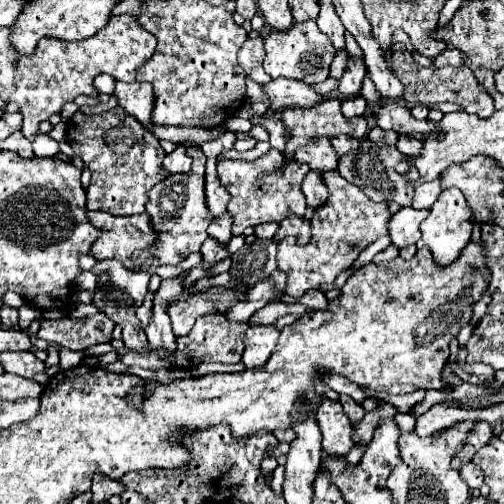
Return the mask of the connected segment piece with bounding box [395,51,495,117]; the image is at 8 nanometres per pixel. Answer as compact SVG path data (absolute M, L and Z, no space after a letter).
M407 51L407 69L401 73L395 73L395 77L403 83L403 99L407 103L415 103L415 105L431 105L431 103L455 103L459 105L463 111L467 113L475 113L479 117L487 117L491 115L493 109L493 99L487 95L487 91L483 91L483 87L479 87L475 75L465 65L461 67L443 67L435 69L435 67L421 67L413 61L411 51Z

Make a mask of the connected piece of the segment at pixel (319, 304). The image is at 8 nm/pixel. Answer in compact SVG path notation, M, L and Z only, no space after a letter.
M309 291L307 295L303 295L303 301L299 301L299 303L303 303L303 305L307 305L307 307L311 307L311 309L327 309L327 297L325 297L325 293L321 293L321 291Z

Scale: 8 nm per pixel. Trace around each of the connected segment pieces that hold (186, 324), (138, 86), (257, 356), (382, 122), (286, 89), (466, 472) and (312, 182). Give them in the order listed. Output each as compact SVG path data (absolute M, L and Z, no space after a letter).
M195 299L195 303L181 303L175 307L167 307L167 315L171 317L173 335L175 337L187 335L193 327L195 319L199 315L205 315L207 311L211 311L211 307L207 307L207 303L203 303L203 299Z
M117 83L115 97L119 99L119 107L123 107L125 113L133 115L147 131L153 131L155 123L151 113L155 105L155 91L151 83Z
M251 325L245 333L245 351L243 351L245 367L249 369L267 363L267 359L275 349L277 339L279 331L275 325Z
M385 101L379 105L379 109L373 113L377 127L381 129L393 129L397 133L407 133L413 135L415 139L421 139L421 135L425 135L427 131L431 131L431 127L435 123L431 121L417 121L411 117L409 109L405 103L397 103L397 101Z
M275 79L263 87L273 109L287 109L287 107L311 107L319 103L319 95L305 83L293 79Z
M467 463L461 467L461 475L465 479L465 483L471 487L471 489L479 489L481 483L483 483L483 473L481 469L475 465L475 463Z
M311 169L305 179L303 179L303 193L307 197L307 205L313 209L319 203L323 203L323 199L327 199L327 187L323 187L321 181L321 173Z

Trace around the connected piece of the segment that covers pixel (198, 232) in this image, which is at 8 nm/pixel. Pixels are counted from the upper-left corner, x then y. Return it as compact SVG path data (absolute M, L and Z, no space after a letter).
M189 173L189 175L175 175L171 179L165 179L163 183L157 183L149 191L149 201L145 205L145 211L151 219L151 227L157 233L157 245L149 245L147 249L139 251L141 263L147 267L159 267L159 265L177 265L187 255L199 251L201 243L209 237L207 227L213 221L211 213L207 211L205 199L205 187L203 187L203 175Z

